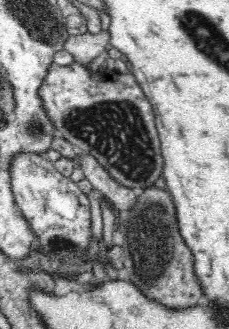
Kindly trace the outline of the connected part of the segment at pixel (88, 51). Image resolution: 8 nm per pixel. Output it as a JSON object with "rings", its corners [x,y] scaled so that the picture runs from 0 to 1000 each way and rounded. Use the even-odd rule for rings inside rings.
{"rings":[[[472,91],[424,106],[389,97],[301,106],[297,119],[275,131],[275,149],[297,152],[314,164],[323,185],[380,204],[402,182],[419,179],[454,155],[454,143],[472,137],[476,116]]]}

